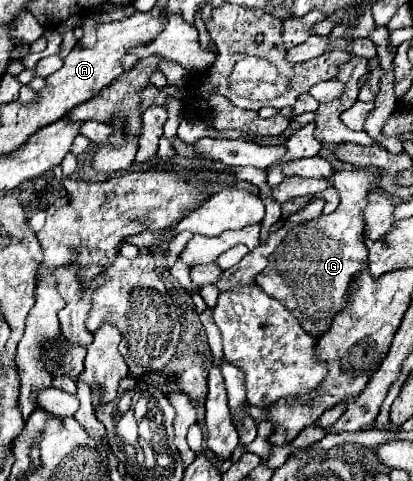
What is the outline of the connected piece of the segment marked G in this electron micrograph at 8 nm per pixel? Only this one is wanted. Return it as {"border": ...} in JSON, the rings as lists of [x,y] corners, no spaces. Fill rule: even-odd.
{"border":[[[354,169],[332,173],[328,181],[340,195],[338,209],[332,215],[292,227],[268,259],[266,269],[256,277],[260,289],[272,299],[278,299],[298,319],[302,329],[316,339],[328,333],[332,319],[348,305],[350,285],[366,267],[368,249],[362,235],[362,209],[376,175],[372,169]]]}

